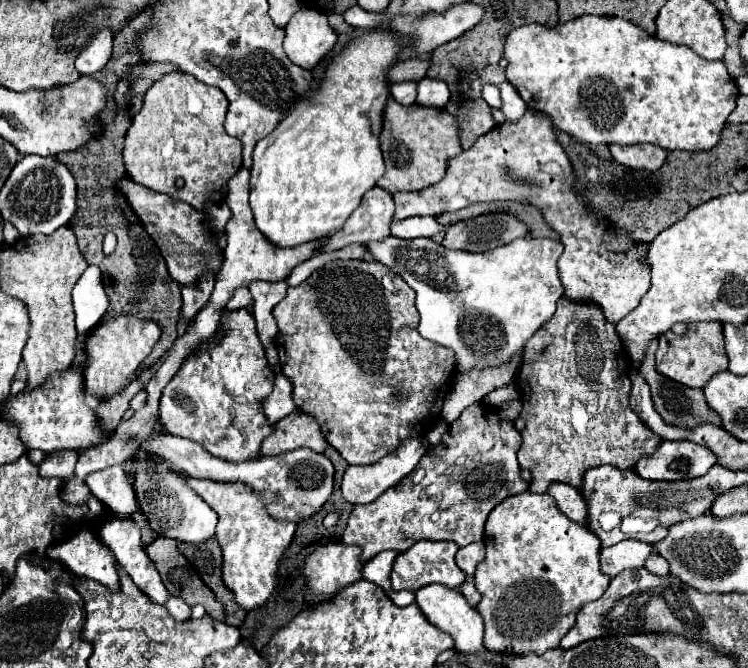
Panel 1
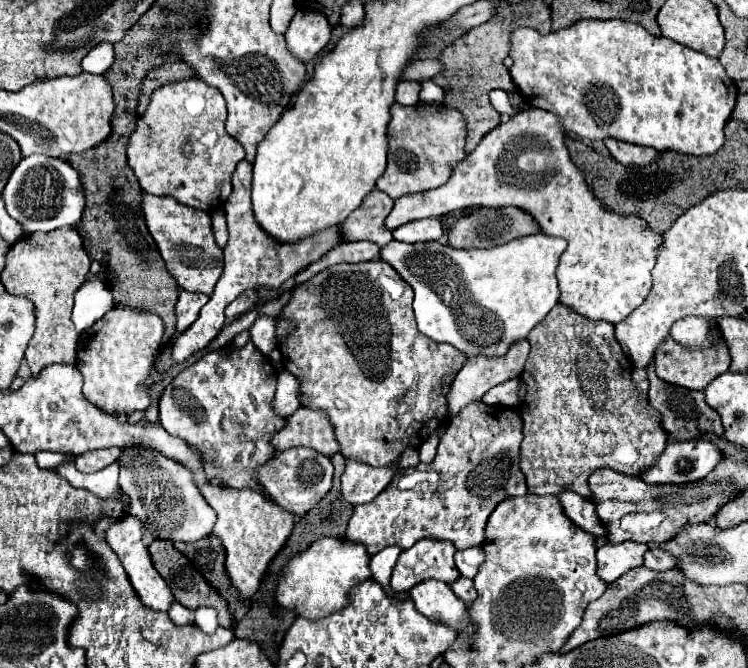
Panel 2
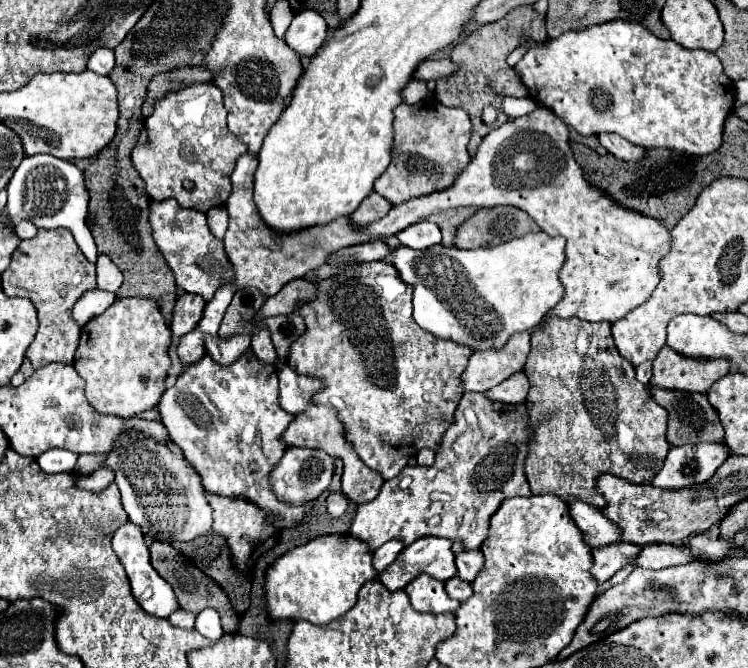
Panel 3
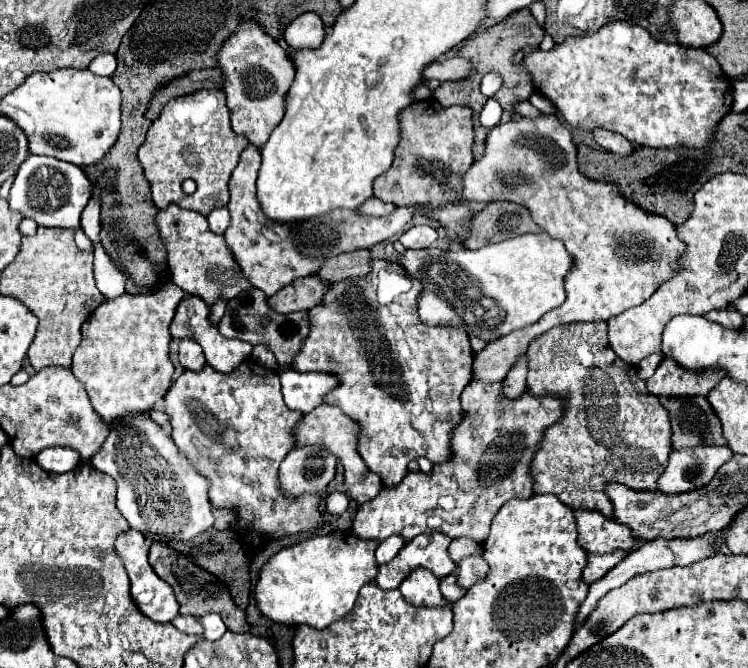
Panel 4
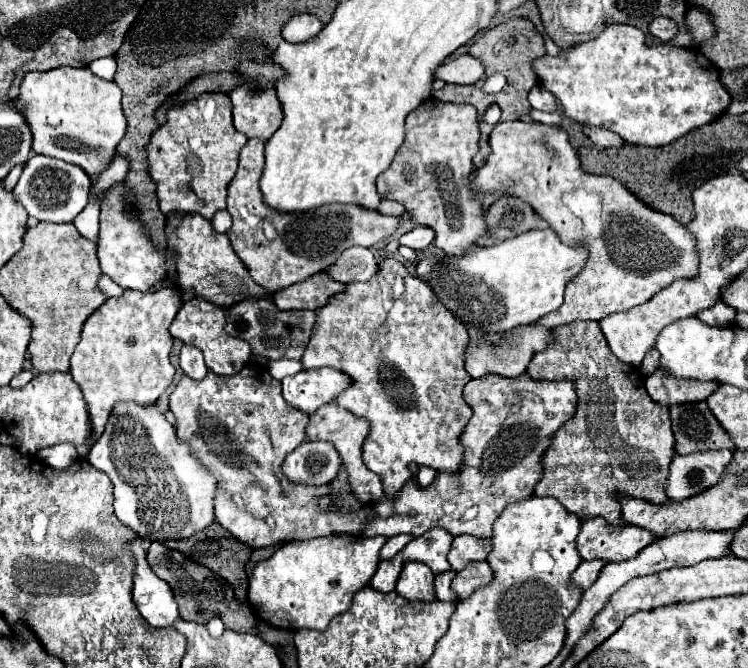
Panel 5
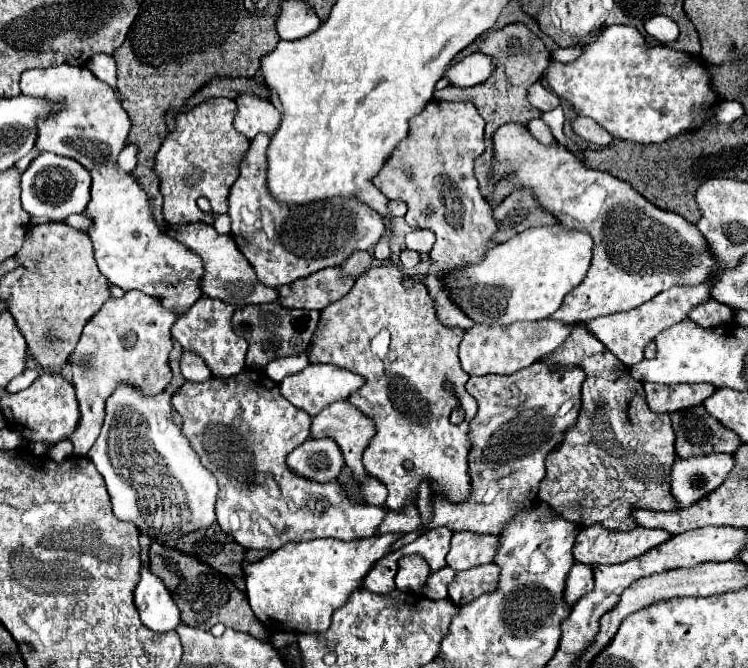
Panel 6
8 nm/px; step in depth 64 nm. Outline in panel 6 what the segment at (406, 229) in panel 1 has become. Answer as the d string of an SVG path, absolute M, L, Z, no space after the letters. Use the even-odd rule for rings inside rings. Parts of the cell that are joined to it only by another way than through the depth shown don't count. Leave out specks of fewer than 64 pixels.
M416 228L410 234L406 234L404 244L406 244L406 248L416 250L416 252L430 252L432 250L432 244L434 244L434 232Z

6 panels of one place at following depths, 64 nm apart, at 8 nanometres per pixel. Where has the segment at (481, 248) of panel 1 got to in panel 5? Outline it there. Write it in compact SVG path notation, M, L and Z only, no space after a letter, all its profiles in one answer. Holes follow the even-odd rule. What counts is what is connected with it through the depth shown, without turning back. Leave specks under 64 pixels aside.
M502 196L484 214L486 234L476 240L476 246L492 246L514 238L528 230L544 230L548 224L536 216L536 212L518 198Z

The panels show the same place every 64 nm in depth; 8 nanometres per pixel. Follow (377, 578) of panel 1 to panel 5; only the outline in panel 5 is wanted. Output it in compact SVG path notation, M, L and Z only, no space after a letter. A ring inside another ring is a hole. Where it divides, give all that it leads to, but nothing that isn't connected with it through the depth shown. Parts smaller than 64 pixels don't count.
M398 534L398 536L388 538L386 544L384 544L382 550L380 550L380 560L390 560L390 558L394 558L410 540L412 540L412 536L408 536L408 534Z

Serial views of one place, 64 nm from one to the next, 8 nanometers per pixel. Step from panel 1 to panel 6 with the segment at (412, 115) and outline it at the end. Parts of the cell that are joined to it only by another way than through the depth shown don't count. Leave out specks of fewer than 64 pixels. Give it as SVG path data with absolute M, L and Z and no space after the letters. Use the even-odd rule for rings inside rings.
M438 102L426 104L424 112L410 120L406 140L398 144L384 168L372 180L388 200L402 200L408 204L406 220L412 228L428 228L436 234L430 252L432 266L426 278L426 288L436 300L440 320L448 326L468 330L474 322L460 312L444 292L438 276L462 264L476 262L492 246L490 238L496 232L492 206L480 196L478 180L474 178L474 158L484 150L484 120L470 102Z

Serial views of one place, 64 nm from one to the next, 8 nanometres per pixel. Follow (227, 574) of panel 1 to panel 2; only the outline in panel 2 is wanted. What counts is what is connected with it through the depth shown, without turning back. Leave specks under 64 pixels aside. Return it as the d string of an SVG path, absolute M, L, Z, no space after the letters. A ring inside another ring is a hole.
M204 482L198 486L204 500L216 510L218 522L214 526L214 534L222 540L226 548L226 572L230 582L240 592L244 600L252 600L260 590L262 578L272 562L272 558L284 548L286 540L294 530L294 520L290 512L282 512L280 506L270 504L258 490L252 488L228 488L216 486L212 482Z

